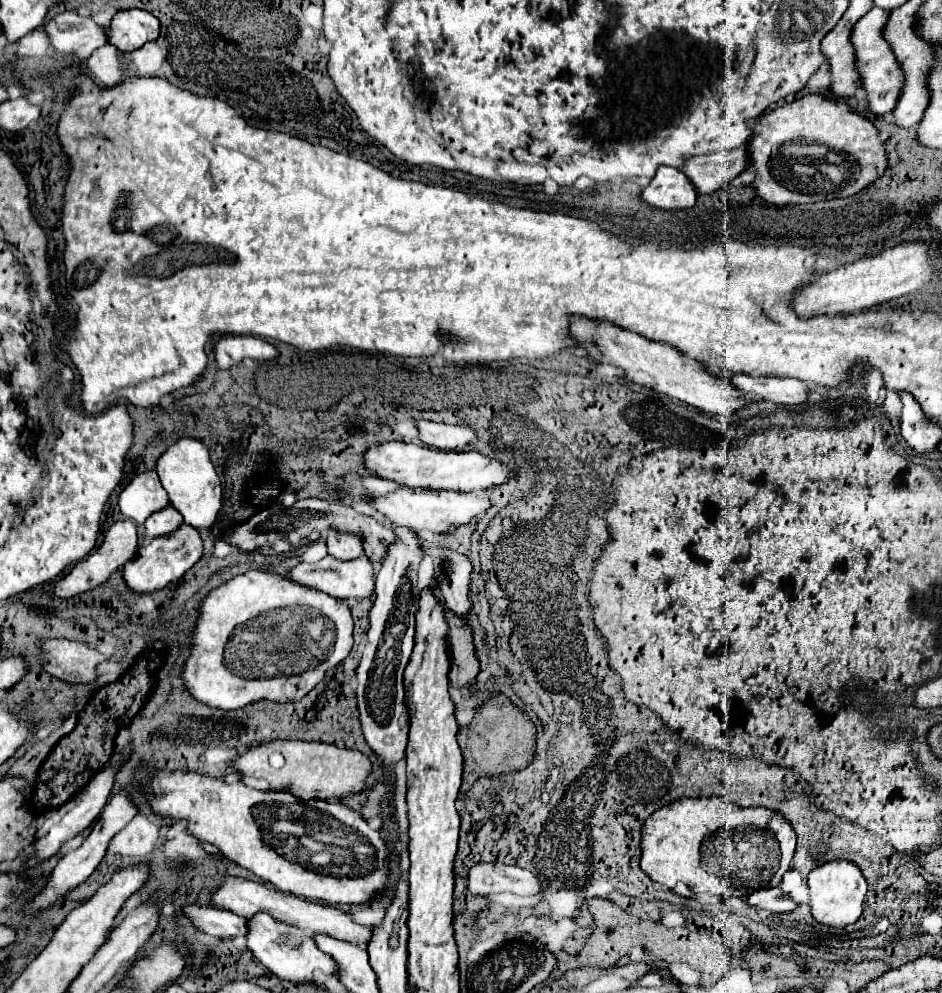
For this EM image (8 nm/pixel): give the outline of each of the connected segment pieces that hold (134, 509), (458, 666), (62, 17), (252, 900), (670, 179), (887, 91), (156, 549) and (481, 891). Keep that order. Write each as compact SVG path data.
M156 471L136 475L120 493L120 511L134 523L144 523L152 513L170 505L166 491L160 485Z
M446 609L446 623L450 635L450 673L448 679L454 685L468 685L478 675L478 661L474 657L472 631L466 623Z
M64 11L56 15L46 31L58 55L72 53L78 59L88 59L90 53L108 43L108 29L98 25L92 17L78 11Z
M226 875L224 881L218 885L218 889L214 889L210 893L210 899L214 905L228 909L236 915L244 915L244 917L250 917L254 913L268 913L274 919L278 919L280 923L292 923L294 927L308 931L308 935L324 933L324 935L330 935L330 937L340 939L340 941L362 941L362 943L368 943L368 939L370 939L370 929L352 923L348 919L348 915L342 913L340 909L318 905L318 903L312 903L312 901L306 901L306 899L300 899L296 895L282 893L276 889L268 889L262 883L256 883L256 881L244 879L244 877Z
M662 165L642 191L642 201L654 209L686 209L696 203L696 191L684 173Z
M872 7L872 11L868 11L868 15L858 19L858 23L852 27L852 33L850 33L850 43L854 49L854 57L856 57L854 65L860 75L860 89L866 93L868 111L872 111L876 115L886 115L894 109L902 81L904 81L900 65L898 65L896 57L892 55L890 45L882 37L882 27L884 27L888 15L890 15L890 11Z
M180 525L180 529L174 531L172 535L156 537L146 545L138 547L136 555L122 567L122 579L126 587L134 593L152 593L178 581L200 559L200 555L202 555L202 539L198 531L190 525Z
M476 863L468 871L466 887L472 895L498 895L514 893L518 897L538 897L544 893L540 881L522 867L506 863Z

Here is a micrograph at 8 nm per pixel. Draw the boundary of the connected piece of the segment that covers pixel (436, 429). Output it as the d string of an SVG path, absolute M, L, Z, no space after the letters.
M416 421L416 431L418 431L418 441L434 449L460 449L474 439L472 429L464 425Z

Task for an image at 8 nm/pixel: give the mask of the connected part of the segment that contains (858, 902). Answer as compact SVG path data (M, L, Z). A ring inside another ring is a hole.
M836 859L816 867L816 871L810 871L808 875L808 889L810 889L812 915L818 923L830 927L846 927L854 923L862 913L864 897L866 897L866 879L852 861Z

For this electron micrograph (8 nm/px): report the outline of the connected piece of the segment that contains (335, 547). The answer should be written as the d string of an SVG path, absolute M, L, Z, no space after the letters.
M330 531L326 535L326 545L328 545L328 555L332 555L340 561L358 559L362 555L362 541L352 533Z

